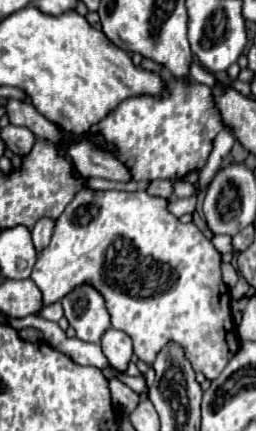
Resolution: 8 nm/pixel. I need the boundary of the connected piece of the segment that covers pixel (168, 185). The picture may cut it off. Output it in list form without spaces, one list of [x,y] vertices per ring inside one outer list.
[[[152,180],[148,186],[148,194],[160,198],[172,198],[172,182],[170,180]]]

